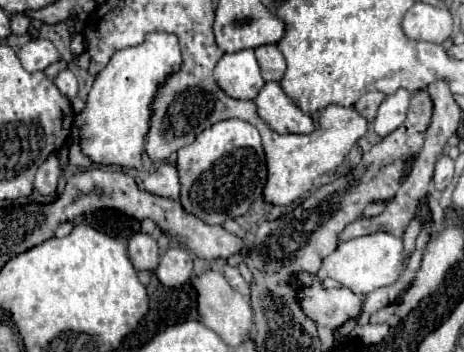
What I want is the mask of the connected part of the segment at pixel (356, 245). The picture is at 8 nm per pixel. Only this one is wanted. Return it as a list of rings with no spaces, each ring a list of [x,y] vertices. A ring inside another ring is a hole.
[[[379,230],[375,234],[367,234],[351,242],[339,244],[337,250],[323,260],[323,272],[337,282],[345,282],[345,286],[355,290],[357,294],[369,294],[381,286],[397,282],[401,272],[405,270],[405,264],[407,258],[403,250],[403,236],[393,236]]]

